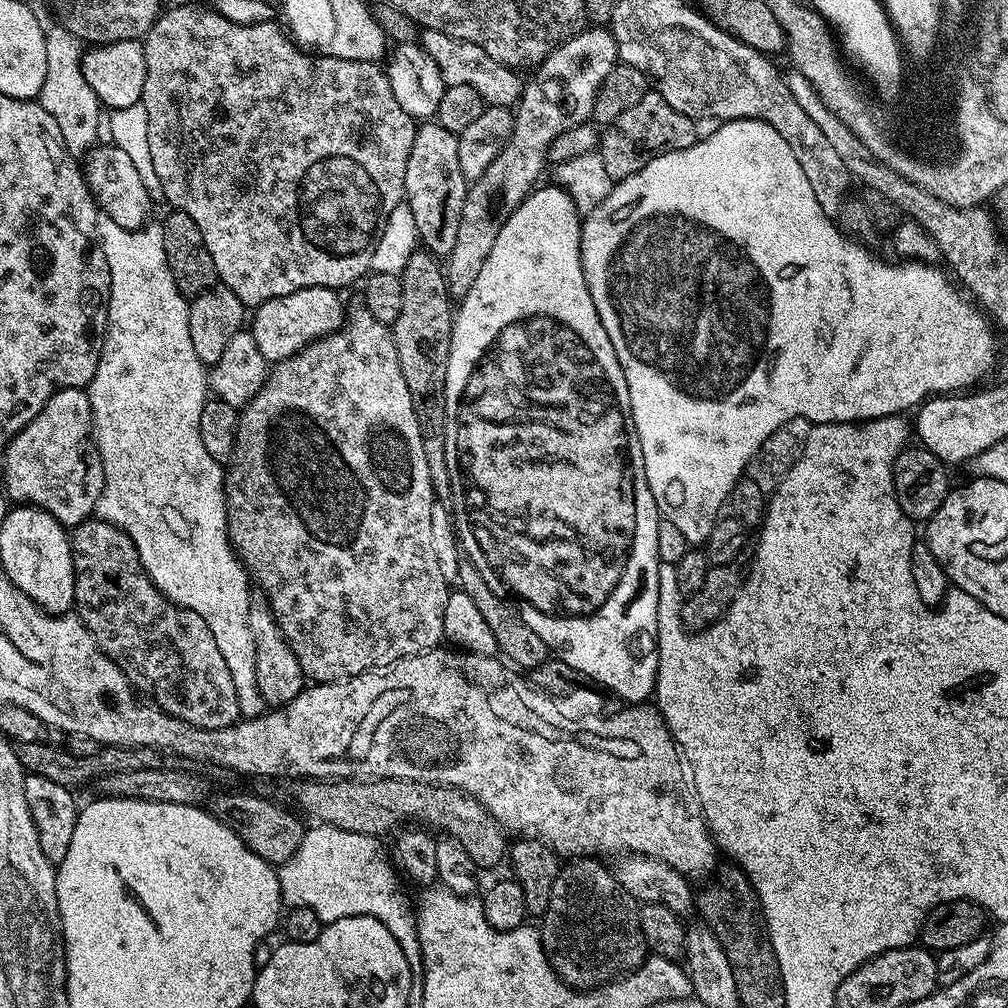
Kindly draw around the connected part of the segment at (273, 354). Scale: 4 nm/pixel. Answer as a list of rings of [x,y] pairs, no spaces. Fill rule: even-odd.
[[[314,286],[255,305],[253,312],[256,313],[250,316],[250,331],[258,350],[262,350],[262,358],[269,362],[285,360],[303,350],[307,344],[340,331],[346,320],[346,307],[340,296],[337,289]]]

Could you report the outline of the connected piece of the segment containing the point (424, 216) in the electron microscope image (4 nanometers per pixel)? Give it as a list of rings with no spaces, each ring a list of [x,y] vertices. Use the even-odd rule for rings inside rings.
[[[424,122],[414,134],[410,158],[406,162],[404,195],[418,226],[420,244],[437,258],[446,258],[458,239],[458,222],[462,222],[462,202],[466,202],[468,181],[458,162],[458,135],[435,122]]]

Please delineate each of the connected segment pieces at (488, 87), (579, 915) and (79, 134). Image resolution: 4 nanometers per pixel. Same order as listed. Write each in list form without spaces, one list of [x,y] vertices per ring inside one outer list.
[[[425,28],[419,33],[419,45],[426,54],[437,63],[445,85],[474,86],[484,100],[485,105],[493,108],[512,108],[520,99],[524,91],[525,81],[520,80],[521,73],[514,68],[508,68],[502,62],[490,58],[482,46],[474,42],[466,42],[454,38],[450,34],[442,34],[433,28]]]
[[[576,858],[561,867],[548,908],[542,913],[544,928],[539,929],[540,941],[544,943],[544,952],[552,968],[569,988],[577,990],[603,988],[605,984],[635,972],[646,959],[637,901],[621,888],[615,875],[609,869],[607,872],[600,862],[596,858]]]
[[[52,22],[52,25],[49,23],[45,27],[44,37],[46,38],[47,70],[37,101],[58,124],[68,152],[80,158],[90,152],[97,143],[98,128],[100,126],[101,129],[102,126],[102,116],[100,120],[102,105],[94,90],[90,88],[90,84],[86,82],[80,68],[84,44],[58,22]]]

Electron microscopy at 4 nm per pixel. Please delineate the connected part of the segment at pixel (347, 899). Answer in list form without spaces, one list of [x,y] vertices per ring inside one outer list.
[[[317,823],[312,827],[305,831],[296,853],[286,863],[279,865],[281,901],[289,909],[314,910],[321,925],[351,916],[378,918],[378,922],[382,922],[382,926],[394,934],[398,946],[402,946],[409,960],[419,961],[420,943],[414,904],[413,901],[408,901],[408,896],[400,885],[401,877],[390,856],[388,861],[388,856],[380,845],[381,841],[375,836],[354,834],[329,824]]]

